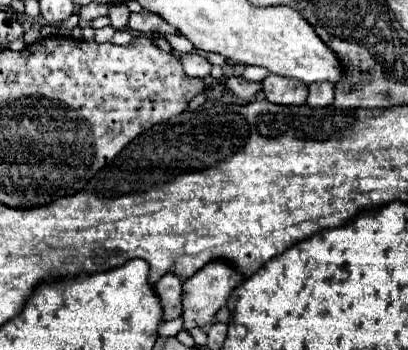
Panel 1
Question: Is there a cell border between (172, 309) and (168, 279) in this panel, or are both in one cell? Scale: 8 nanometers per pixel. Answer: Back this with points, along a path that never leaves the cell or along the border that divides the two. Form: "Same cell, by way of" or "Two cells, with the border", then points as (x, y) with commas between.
Same cell, by way of (164, 293)

